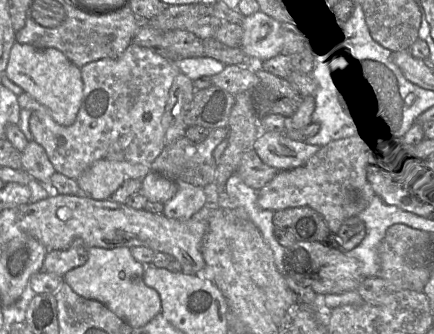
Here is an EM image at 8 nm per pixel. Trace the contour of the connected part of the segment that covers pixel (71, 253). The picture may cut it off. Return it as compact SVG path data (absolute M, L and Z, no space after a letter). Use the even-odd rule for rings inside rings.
M74 244L66 250L47 251L42 271L63 277L68 271L84 265L88 260L88 248Z

